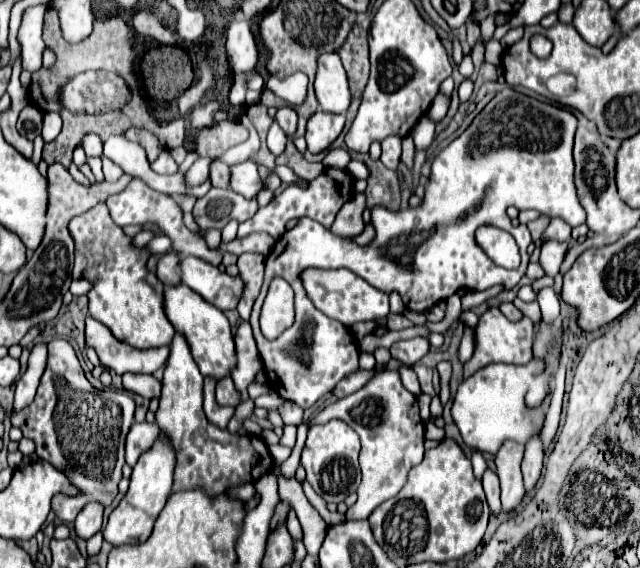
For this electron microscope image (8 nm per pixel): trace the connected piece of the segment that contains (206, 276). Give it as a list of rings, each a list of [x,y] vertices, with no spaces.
[[[196,256],[182,258],[180,270],[182,282],[218,310],[226,312],[238,308],[244,292],[244,282],[240,274],[230,276],[226,270],[220,270],[218,266],[212,266],[210,262],[204,262]]]

